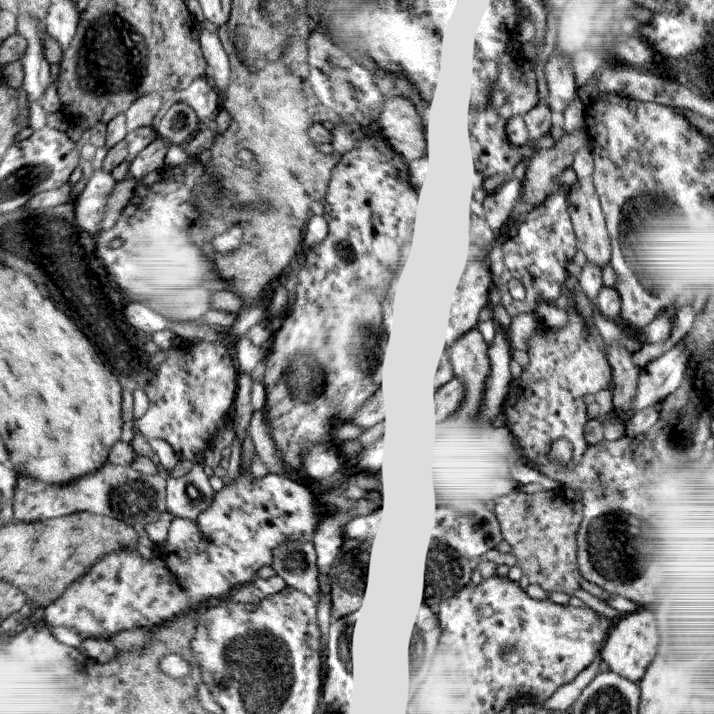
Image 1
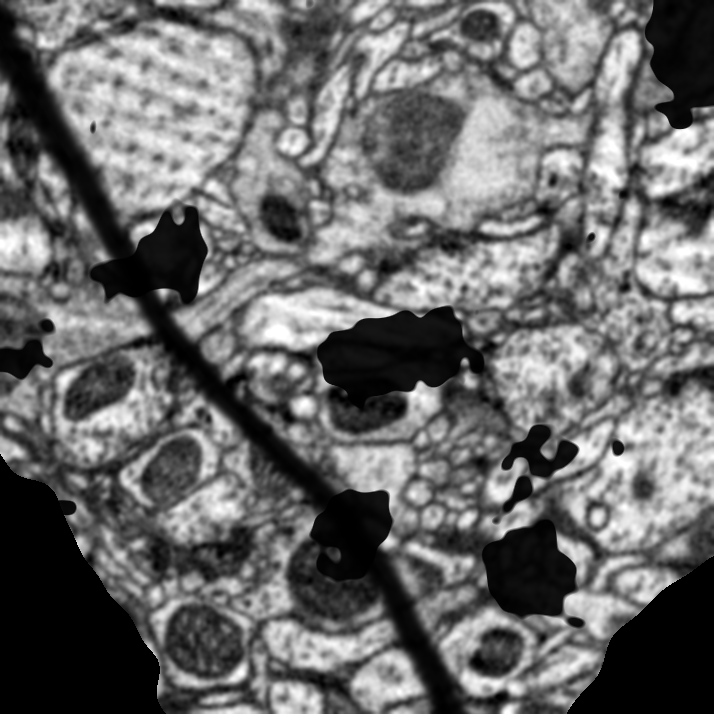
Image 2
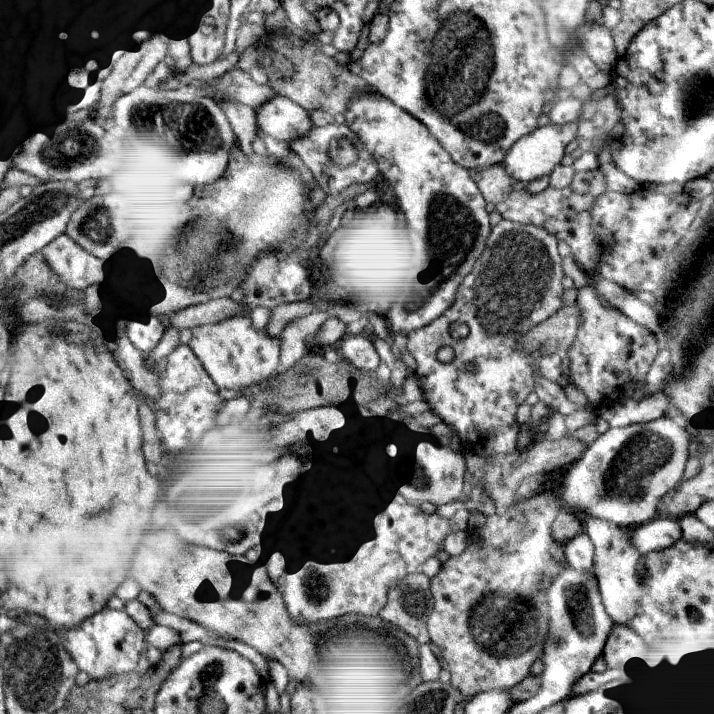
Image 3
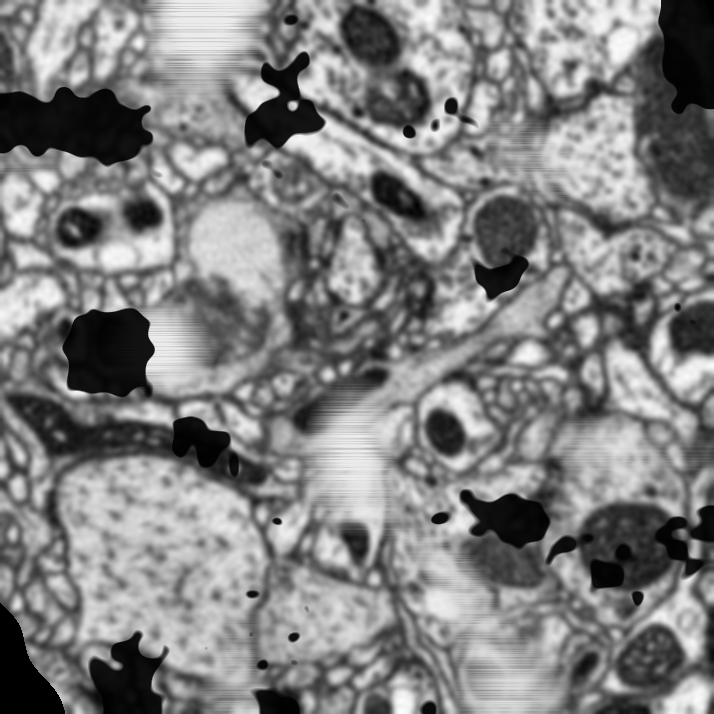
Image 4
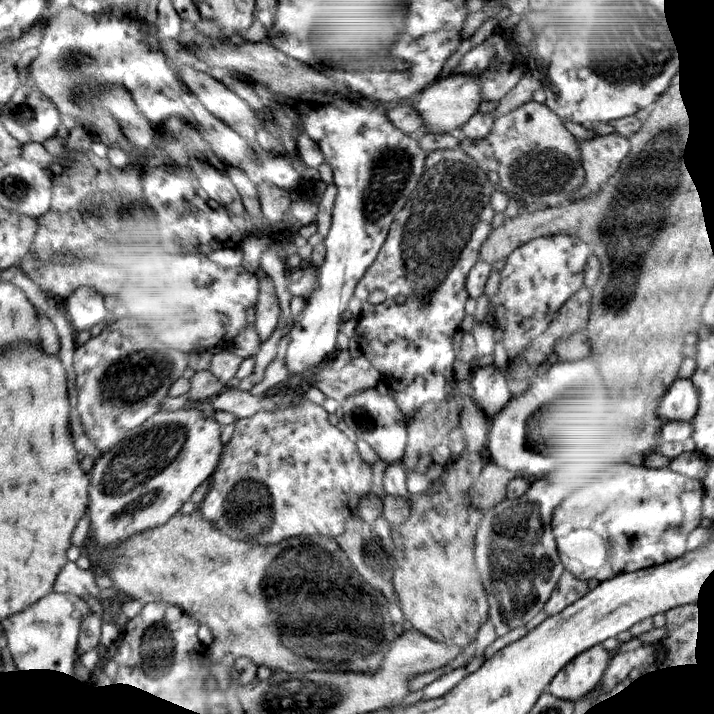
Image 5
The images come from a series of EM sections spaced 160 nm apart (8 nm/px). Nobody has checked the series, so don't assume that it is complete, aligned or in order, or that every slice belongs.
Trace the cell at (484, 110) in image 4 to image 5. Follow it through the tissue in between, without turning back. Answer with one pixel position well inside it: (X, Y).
(446, 105)

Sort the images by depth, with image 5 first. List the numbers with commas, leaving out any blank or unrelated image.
5, 3, 4, 2, 1

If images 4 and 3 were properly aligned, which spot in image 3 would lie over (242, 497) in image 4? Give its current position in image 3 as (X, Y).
(148, 419)

